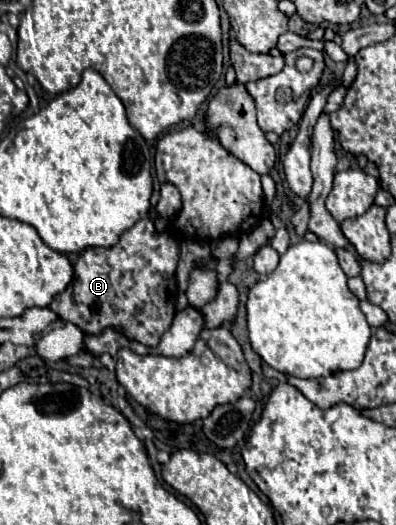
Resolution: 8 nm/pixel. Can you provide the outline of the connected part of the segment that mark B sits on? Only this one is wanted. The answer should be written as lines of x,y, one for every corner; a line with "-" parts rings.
139,220
113,248
87,248
81,252
73,282
53,298
49,308
87,334
117,328
127,338
155,348
175,316
177,260
179,244
167,234
155,236
151,220

